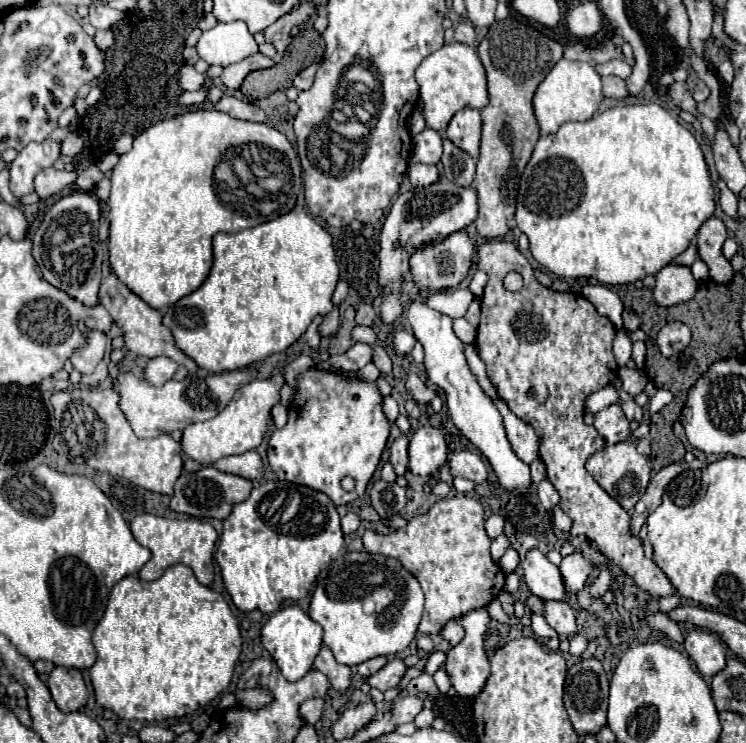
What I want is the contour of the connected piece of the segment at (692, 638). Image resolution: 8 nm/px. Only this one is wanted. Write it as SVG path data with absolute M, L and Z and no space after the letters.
M694 628L684 640L684 648L702 676L714 676L726 666L726 646L708 630Z

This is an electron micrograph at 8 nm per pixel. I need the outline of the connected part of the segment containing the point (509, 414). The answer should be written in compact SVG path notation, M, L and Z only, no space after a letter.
M494 400L494 406L498 408L498 412L502 414L504 420L504 428L506 428L506 436L512 444L512 450L516 452L516 456L520 460L524 460L526 464L530 464L532 460L538 458L538 436L534 432L532 426L528 426L526 422L522 422L506 404L504 400Z

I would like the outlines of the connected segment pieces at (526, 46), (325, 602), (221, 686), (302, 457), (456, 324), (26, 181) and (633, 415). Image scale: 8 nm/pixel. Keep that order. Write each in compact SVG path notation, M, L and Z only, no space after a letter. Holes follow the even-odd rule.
M504 18L490 26L486 38L478 46L478 56L488 74L490 102L482 110L482 144L480 160L476 164L476 178L472 186L478 190L480 210L476 216L476 230L482 238L502 238L508 234L508 222L516 210L516 178L528 164L534 142L540 128L532 110L532 96L550 72L550 68L562 58L562 46L542 34L540 30L520 22L516 18Z
M348 552L318 576L310 602L310 618L324 628L324 644L346 666L358 666L376 656L404 652L414 640L424 608L422 588L396 558L368 552Z
M174 564L172 568L168 568L158 580L152 580L152 582L142 582L138 576L128 576L128 578L122 578L110 592L110 598L108 598L108 604L106 604L106 610L104 610L104 616L102 620L98 622L94 634L92 634L92 644L96 648L96 664L90 668L90 680L92 680L92 686L94 686L94 694L96 694L96 702L108 710L112 710L114 714L122 716L122 718L128 718L128 720L146 720L146 722L162 722L162 720L168 720L168 718L180 718L180 716L188 716L192 714L198 706L204 706L208 704L210 700L214 700L216 696L220 696L230 680L232 680L232 672L234 672L234 666L236 666L236 660L242 652L242 638L240 638L240 630L238 630L238 620L236 616L232 614L228 602L224 600L222 594L210 590L208 586L200 584L194 576L194 572L184 566L184 564Z
M314 368L298 378L288 424L276 430L268 442L268 462L278 480L320 490L340 506L364 494L386 448L388 434L390 422L382 412L382 396L374 382ZM324 396L326 400L322 400ZM344 476L356 480L352 492L342 490L340 480Z
M454 318L452 320L452 328L454 334L464 342L464 344L472 344L476 340L476 328L470 326L470 322L466 318Z
M52 140L28 144L16 160L10 164L10 190L14 196L26 196L34 192L36 172L48 168L58 158L58 144Z
M628 400L628 402L622 402L622 410L626 414L628 420L642 420L642 408L634 402L634 400Z

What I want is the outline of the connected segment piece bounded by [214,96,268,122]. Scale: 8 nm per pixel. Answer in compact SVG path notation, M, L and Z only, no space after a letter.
M222 96L216 104L214 104L216 110L220 112L226 112L234 118L240 118L240 120L250 120L250 122L266 122L268 116L264 110L252 106L248 100L242 100L242 98L234 98L234 96Z

